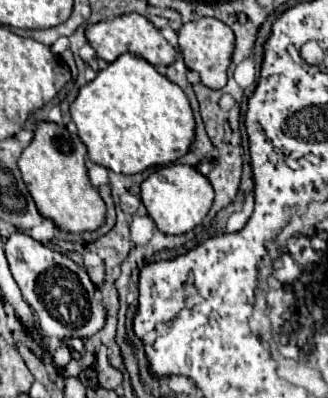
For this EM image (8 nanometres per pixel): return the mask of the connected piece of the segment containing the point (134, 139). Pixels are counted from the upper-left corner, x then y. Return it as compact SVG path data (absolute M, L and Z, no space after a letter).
M121 54L95 80L79 88L71 104L77 134L87 146L87 156L113 172L137 174L153 166L173 164L183 156L195 134L195 120L185 92L159 74L145 58Z

